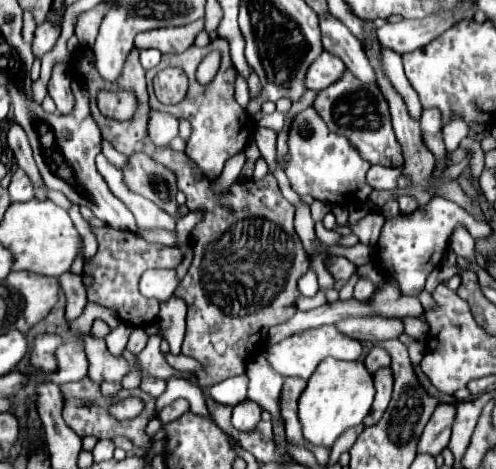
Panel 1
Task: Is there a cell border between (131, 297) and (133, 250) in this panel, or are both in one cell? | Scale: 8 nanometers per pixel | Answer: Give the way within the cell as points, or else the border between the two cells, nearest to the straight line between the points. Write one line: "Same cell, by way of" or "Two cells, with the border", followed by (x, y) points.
Same cell, by way of (131, 272)

